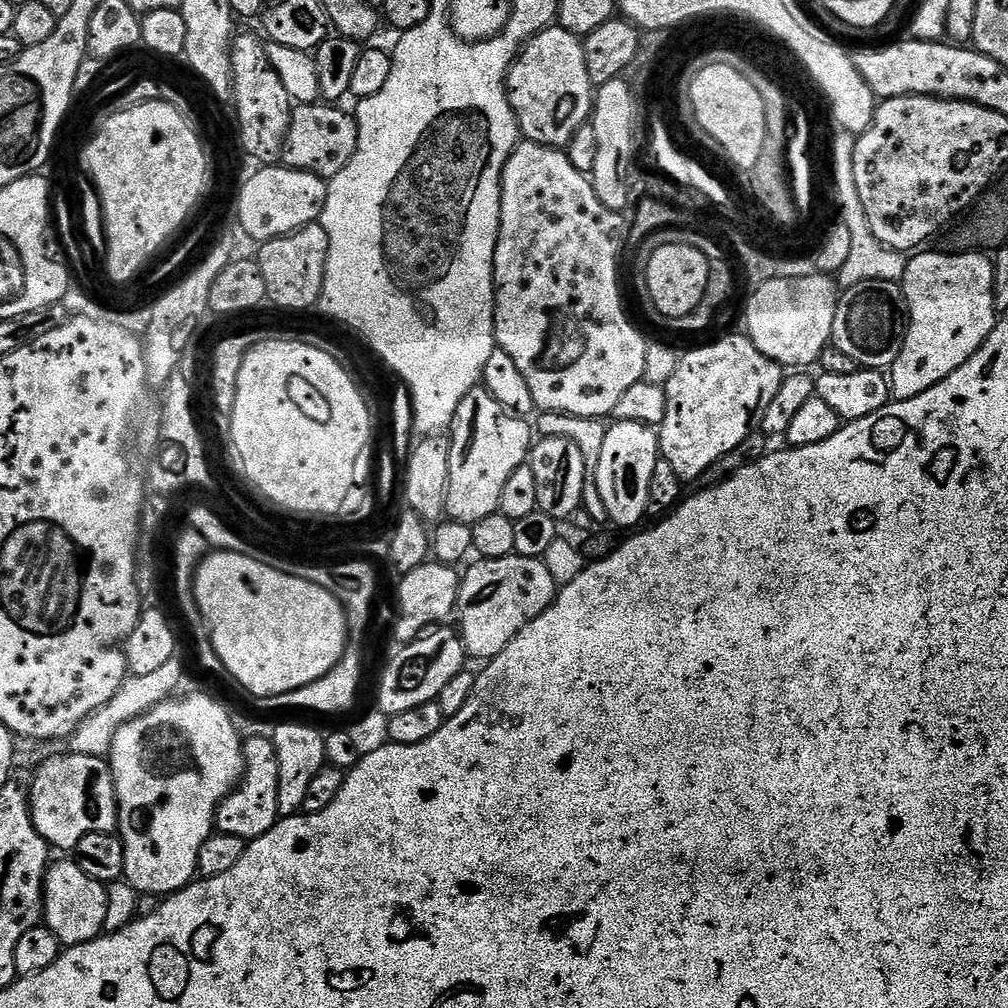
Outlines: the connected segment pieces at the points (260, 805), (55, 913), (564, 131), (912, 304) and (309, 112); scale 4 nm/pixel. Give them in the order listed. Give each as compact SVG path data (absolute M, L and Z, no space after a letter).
M267 735L252 736L243 741L244 774L239 784L228 793L216 810L215 831L234 834L251 842L262 838L281 819L278 810L278 754Z
M75 859L60 860L49 863L48 872L44 875L44 915L43 923L49 930L60 939L61 945L71 946L74 944L85 944L96 939L104 932L106 922L106 894L107 887L100 884L86 870L76 865Z
M559 26L545 28L533 36L517 55L516 61L508 69L506 87L508 101L516 115L523 139L533 144L544 144L547 148L567 149L574 134L578 134L580 127L589 123L594 107L594 85L586 70L583 39Z
M921 251L913 255L905 266L902 291L906 305L904 345L890 369L890 396L892 400L909 400L958 370L983 346L994 330L998 313L994 310L994 274L992 260L978 252L945 254Z
M328 102L302 104L293 107L292 121L288 137L284 143L283 163L289 168L299 168L302 172L315 172L321 178L331 178L343 170L346 162L354 158L354 150L358 146L358 126L356 117L351 111L343 112L340 106L333 106Z

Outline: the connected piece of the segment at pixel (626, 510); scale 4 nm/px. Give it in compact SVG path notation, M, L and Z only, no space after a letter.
M616 422L608 428L606 442L602 442L602 458L598 458L596 481L602 506L606 506L609 521L620 528L632 528L648 511L650 477L656 461L661 459L657 433L638 422Z

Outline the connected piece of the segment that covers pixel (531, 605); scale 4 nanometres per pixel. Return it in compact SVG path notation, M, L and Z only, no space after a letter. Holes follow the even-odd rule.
M511 555L506 558L483 558L467 573L463 573L460 593L454 613L458 635L464 643L465 653L479 662L493 660L522 631L530 621L550 607L556 599L558 586L550 578L543 559ZM460 623L460 624L459 624Z

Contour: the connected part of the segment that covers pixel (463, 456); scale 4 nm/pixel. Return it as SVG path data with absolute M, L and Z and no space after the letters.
M483 386L472 388L470 394L458 402L450 429L447 515L463 524L473 525L498 512L502 486L506 486L510 474L529 459L533 443L534 428L525 417L514 416L498 406Z

